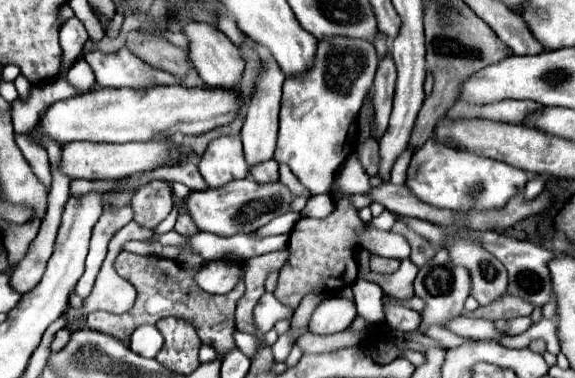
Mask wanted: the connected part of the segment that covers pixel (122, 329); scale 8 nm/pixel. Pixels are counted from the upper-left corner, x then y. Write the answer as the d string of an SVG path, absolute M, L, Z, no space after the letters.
M122 251L117 257L115 271L137 289L135 305L123 315L113 315L107 311L93 311L85 319L87 327L91 327L93 331L103 331L111 337L127 341L127 337L131 337L131 333L139 325L145 325L145 323L155 325L163 317L179 317L179 319L193 323L201 341L213 343L219 355L235 347L235 341L233 341L235 317L233 315L235 315L235 303L245 291L243 279L239 279L235 289L227 295L209 295L207 291L201 291L201 287L195 283L195 269L187 269L177 261L169 261L169 285L167 285L167 259L161 261L156 257L152 259L141 257L128 251Z

